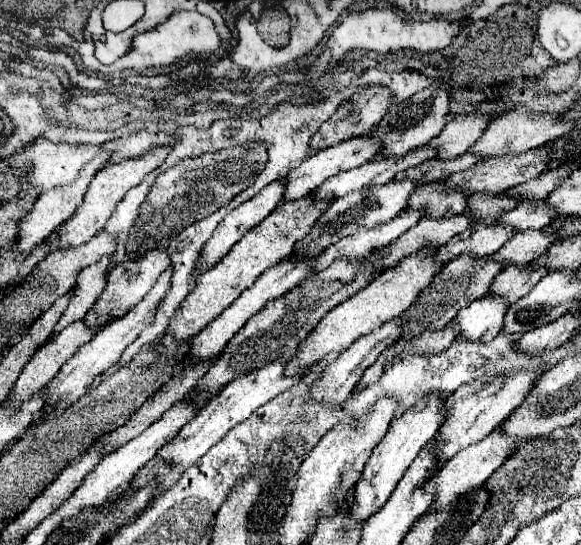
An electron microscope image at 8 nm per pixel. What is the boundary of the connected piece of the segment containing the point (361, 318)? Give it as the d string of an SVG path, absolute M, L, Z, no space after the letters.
M425 248L425 250L421 250L421 254L417 252L417 254L405 258L395 270L381 272L369 286L365 286L365 290L359 290L353 298L345 300L341 306L335 306L329 314L325 314L325 318L321 318L317 330L313 330L313 334L309 334L309 338L299 342L293 362L289 362L289 366L285 366L285 374L297 374L297 370L305 370L305 368L317 370L325 364L325 358L341 354L353 342L357 342L365 334L371 334L373 330L377 330L377 326L401 316L415 302L419 290L425 288L433 280L433 276L441 270L441 266L437 266L437 262L433 262L433 252L435 252L433 248Z

